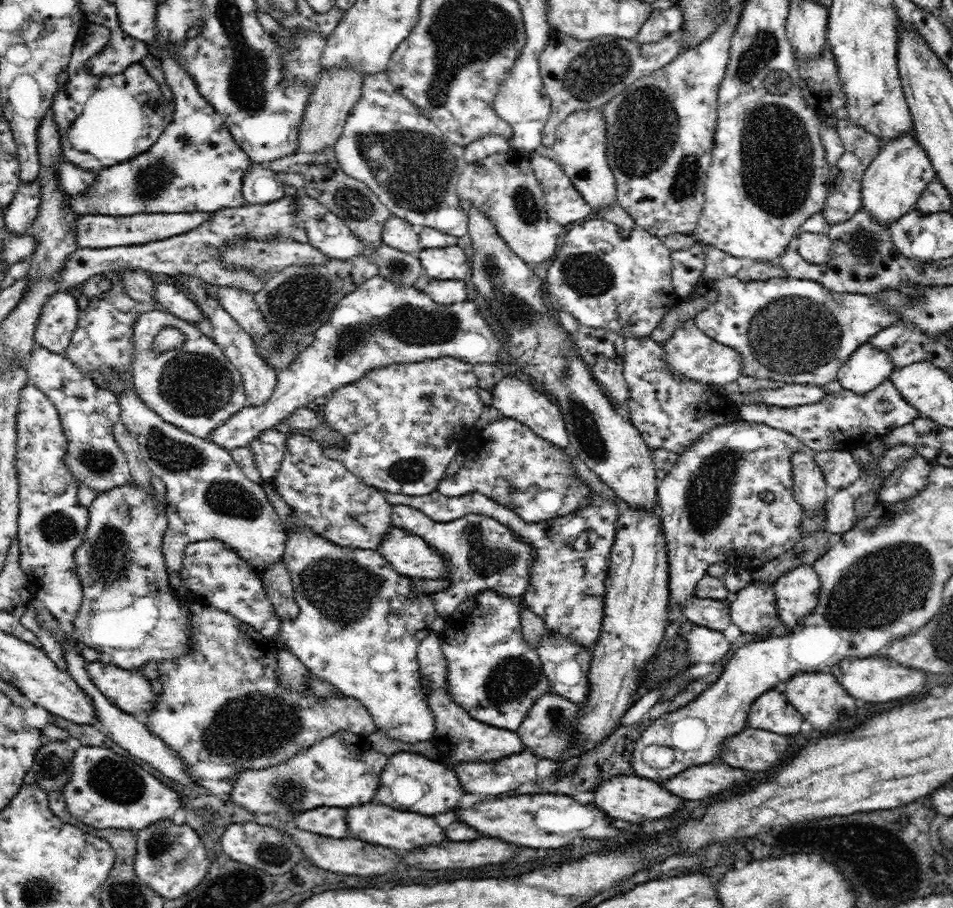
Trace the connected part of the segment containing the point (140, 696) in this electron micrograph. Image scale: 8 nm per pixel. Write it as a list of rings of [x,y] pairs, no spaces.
[[[99,660],[86,663],[86,668],[92,683],[102,691],[102,694],[110,702],[113,702],[114,705],[125,713],[130,713],[134,716],[140,714],[148,715],[148,712],[156,704],[158,694],[155,694],[151,685],[152,682],[142,674],[142,671],[136,669],[124,670],[113,663],[103,663]]]

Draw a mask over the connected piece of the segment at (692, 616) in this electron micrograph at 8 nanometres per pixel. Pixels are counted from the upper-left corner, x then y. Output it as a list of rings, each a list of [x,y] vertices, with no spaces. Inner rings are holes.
[[[695,594],[684,604],[682,614],[694,625],[723,631],[731,623],[729,610],[730,599],[717,601],[714,599],[700,598]]]

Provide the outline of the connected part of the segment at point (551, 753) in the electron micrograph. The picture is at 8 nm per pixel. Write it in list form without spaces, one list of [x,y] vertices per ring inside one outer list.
[[[554,692],[542,694],[528,710],[528,714],[522,720],[517,733],[525,747],[532,748],[542,758],[560,761],[574,744],[574,718],[576,718],[578,710],[580,710],[580,706],[569,698],[564,698]]]

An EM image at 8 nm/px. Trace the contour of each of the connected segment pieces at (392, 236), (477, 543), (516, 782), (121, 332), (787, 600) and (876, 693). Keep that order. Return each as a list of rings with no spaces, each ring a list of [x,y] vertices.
[[[392,214],[382,230],[383,243],[402,252],[415,251],[419,245],[419,235],[413,227],[411,222]]]
[[[396,504],[390,508],[390,519],[393,526],[402,526],[407,532],[420,536],[448,561],[449,570],[444,580],[450,581],[450,588],[430,593],[440,617],[453,616],[458,611],[458,604],[482,590],[492,589],[506,596],[522,597],[529,585],[530,567],[534,562],[532,547],[495,518],[470,513],[452,522],[436,522],[418,509]]]
[[[524,749],[520,754],[500,758],[498,762],[464,762],[454,770],[470,794],[502,794],[516,790],[530,780],[538,780],[538,758]]]
[[[104,296],[89,299],[86,315],[77,322],[76,330],[72,334],[70,344],[64,354],[74,363],[74,366],[82,369],[86,376],[90,377],[90,380],[101,389],[106,389],[107,385],[107,377],[103,376],[101,370],[112,369],[126,383],[126,389],[130,387],[135,391],[131,362],[134,354],[133,328],[139,316],[140,314],[137,314],[135,308],[128,312],[118,310]]]
[[[813,565],[798,566],[783,574],[773,584],[778,609],[778,620],[788,628],[808,616],[818,604],[820,577]]]
[[[883,653],[868,658],[842,658],[831,673],[837,678],[839,684],[848,690],[850,696],[862,698],[866,702],[892,702],[898,698],[908,696],[910,692],[920,692],[924,686],[924,672],[910,670],[909,666],[898,664]]]

